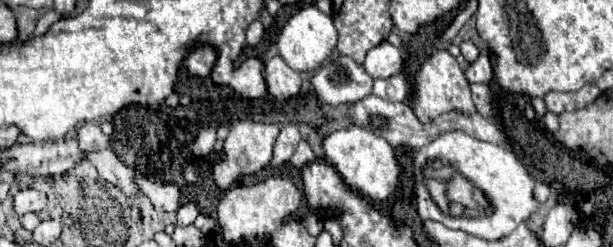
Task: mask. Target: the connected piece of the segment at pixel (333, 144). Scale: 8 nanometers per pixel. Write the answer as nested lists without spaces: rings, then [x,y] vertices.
[[[349,127],[349,129],[335,131],[327,139],[323,139],[323,149],[327,161],[337,169],[343,181],[359,195],[373,201],[387,201],[397,191],[401,167],[397,163],[395,149],[385,139],[371,135],[369,129]]]

